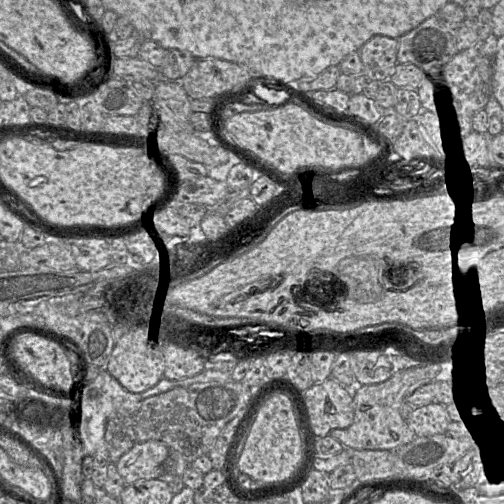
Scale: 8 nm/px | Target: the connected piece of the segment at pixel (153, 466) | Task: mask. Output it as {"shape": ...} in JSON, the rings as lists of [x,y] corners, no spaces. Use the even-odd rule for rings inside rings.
{"shape":[[[161,441],[139,443],[125,452],[116,462],[118,473],[126,484],[163,477],[163,463],[169,448]]]}

